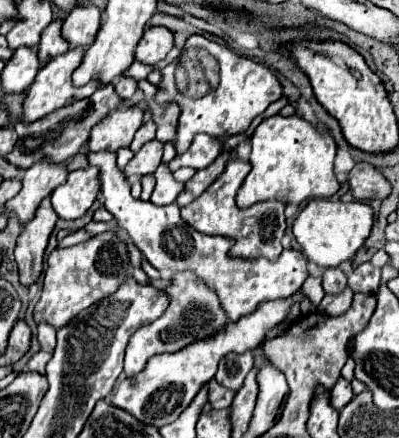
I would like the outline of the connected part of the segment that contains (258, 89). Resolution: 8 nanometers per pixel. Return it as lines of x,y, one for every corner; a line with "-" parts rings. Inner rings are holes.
192,35
188,39
188,47
204,47
220,65
220,85
206,93
204,97
200,99
190,99
186,95
182,95
176,85
174,85
174,69
168,65
166,69
162,69
162,81
158,83
158,93
154,97
156,103
164,105
164,103
178,103
180,107
180,117
178,117
178,139
176,139
176,151
178,153
184,153
194,135
196,133
206,133
214,139
220,139
224,141
226,137
232,137
232,135
238,135
242,131
246,131
246,121
252,123
252,119
260,113
264,113
268,109
270,103
278,101
282,97
282,87
276,79
276,75
262,63
256,63
252,59
246,59
246,57
240,57
236,53
232,53
228,47
222,47
210,39
204,39
202,35
-
246,97
256,97
256,101
248,103
248,109
246,109
-
220,129
220,131
216,131

